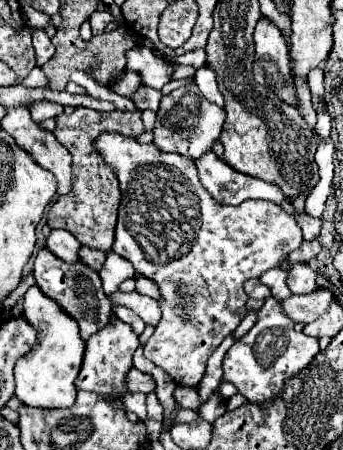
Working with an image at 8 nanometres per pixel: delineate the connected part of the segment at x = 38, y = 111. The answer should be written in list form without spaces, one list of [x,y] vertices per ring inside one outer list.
[[[41,100],[41,102],[33,102],[33,106],[31,106],[31,116],[33,116],[35,122],[43,122],[45,118],[53,118],[53,116],[59,116],[59,114],[63,114],[61,104]]]

